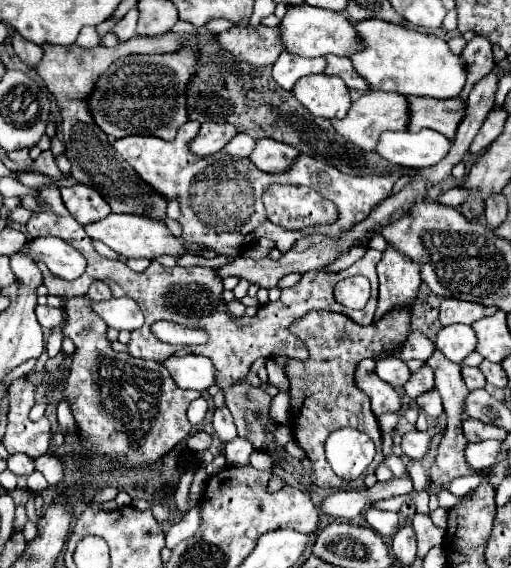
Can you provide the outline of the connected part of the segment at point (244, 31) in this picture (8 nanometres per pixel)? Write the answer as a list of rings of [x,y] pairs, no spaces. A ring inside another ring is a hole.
[[[263,24],[231,28],[217,34],[217,42],[221,50],[233,54],[241,62],[249,62],[251,66],[271,66],[283,50],[279,26],[269,28]]]

